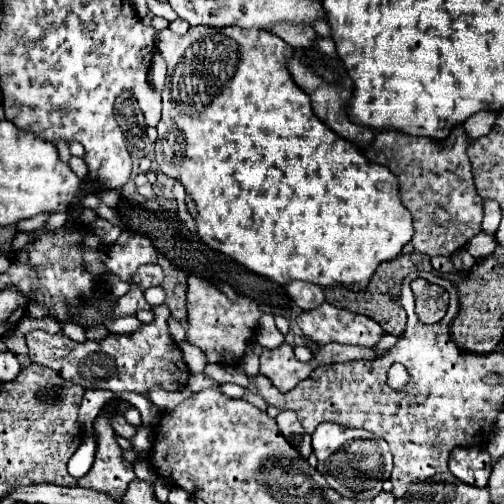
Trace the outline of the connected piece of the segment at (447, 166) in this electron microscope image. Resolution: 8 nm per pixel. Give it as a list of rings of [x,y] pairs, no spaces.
[[[456,126],[446,140],[410,138],[400,132],[378,132],[374,142],[364,146],[364,156],[380,166],[386,166],[398,178],[402,204],[414,218],[414,250],[428,256],[452,256],[462,250],[482,224],[484,200],[478,196],[466,156],[466,134]]]

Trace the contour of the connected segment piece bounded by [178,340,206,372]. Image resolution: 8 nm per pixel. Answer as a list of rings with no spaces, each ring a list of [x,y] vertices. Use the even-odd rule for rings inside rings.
[[[180,342],[178,344],[180,350],[182,350],[182,356],[184,356],[184,362],[188,364],[190,372],[202,372],[204,366],[206,366],[206,358],[202,354],[202,350],[198,350],[196,346],[192,346],[190,342]]]

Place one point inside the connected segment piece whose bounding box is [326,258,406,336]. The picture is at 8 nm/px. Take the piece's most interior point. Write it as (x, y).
(381, 301)

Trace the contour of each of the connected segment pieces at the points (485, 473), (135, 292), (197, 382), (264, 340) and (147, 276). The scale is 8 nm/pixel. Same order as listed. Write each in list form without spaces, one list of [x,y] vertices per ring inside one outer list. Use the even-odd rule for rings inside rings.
[[[460,446],[450,456],[450,472],[464,484],[484,488],[492,472],[492,458],[480,446]]]
[[[130,284],[130,290],[126,296],[112,300],[114,302],[114,314],[116,316],[134,316],[140,310],[150,310],[148,302],[144,300],[144,294],[138,290],[136,284]]]
[[[191,373],[187,382],[187,386],[188,388],[190,388],[192,392],[199,392],[200,390],[211,388],[213,385],[214,385],[213,379],[203,373],[200,374]]]
[[[262,314],[262,318],[258,320],[256,342],[258,342],[262,348],[278,348],[278,346],[284,342],[284,336],[278,332],[272,314]]]
[[[146,264],[144,268],[140,268],[140,272],[136,272],[136,284],[140,284],[142,292],[162,284],[162,280],[164,280],[164,272],[158,264]]]

